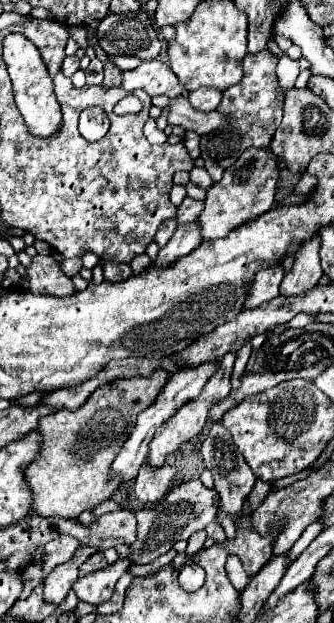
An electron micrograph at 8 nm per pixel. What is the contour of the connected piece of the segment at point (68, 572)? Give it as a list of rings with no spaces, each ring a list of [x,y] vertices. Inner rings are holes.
[[[79,546],[71,560],[63,562],[61,566],[55,566],[55,568],[51,570],[51,574],[47,574],[45,584],[43,584],[43,598],[45,598],[45,602],[55,604],[55,606],[63,604],[67,592],[69,592],[71,586],[73,586],[73,582],[79,578],[79,576],[77,576],[79,566],[81,566],[93,552],[97,552],[97,550],[99,550],[99,548]]]

